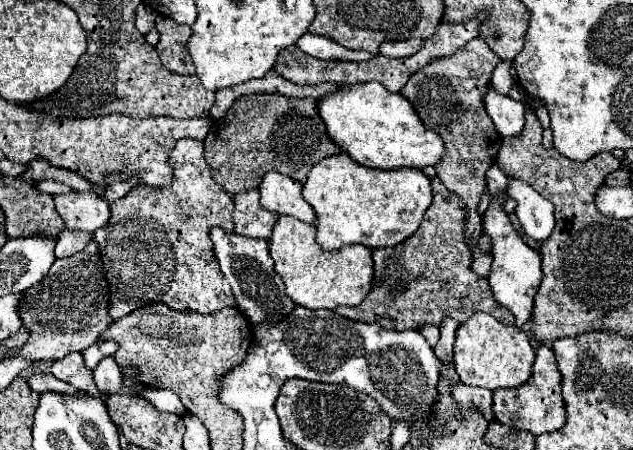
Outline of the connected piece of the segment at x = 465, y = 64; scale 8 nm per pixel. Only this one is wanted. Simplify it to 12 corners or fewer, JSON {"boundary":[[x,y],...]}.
{"boundary":[[483,38],[415,72],[401,94],[441,134],[439,180],[461,196],[471,268],[479,198],[501,136],[483,98],[501,60]]}

